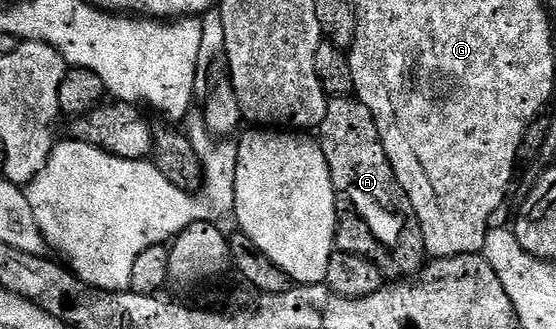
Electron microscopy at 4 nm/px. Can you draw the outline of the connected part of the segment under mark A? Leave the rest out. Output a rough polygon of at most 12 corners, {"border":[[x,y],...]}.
{"border":[[357,98],[328,99],[317,139],[338,251],[387,278],[425,263],[417,214]]}

